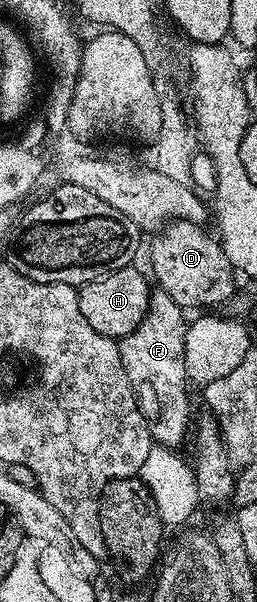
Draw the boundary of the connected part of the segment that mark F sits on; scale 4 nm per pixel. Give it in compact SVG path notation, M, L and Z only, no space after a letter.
M154 290L150 294L150 308L140 326L136 326L132 334L121 337L118 344L128 382L132 382L134 397L150 428L153 443L164 448L177 449L186 431L192 428L184 362L187 327L188 316L183 308L172 302L166 292Z

